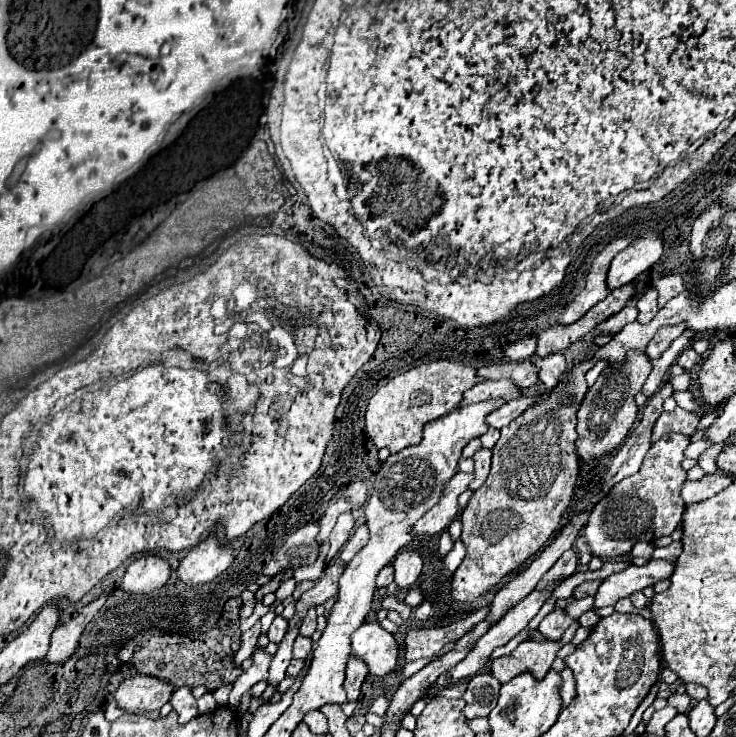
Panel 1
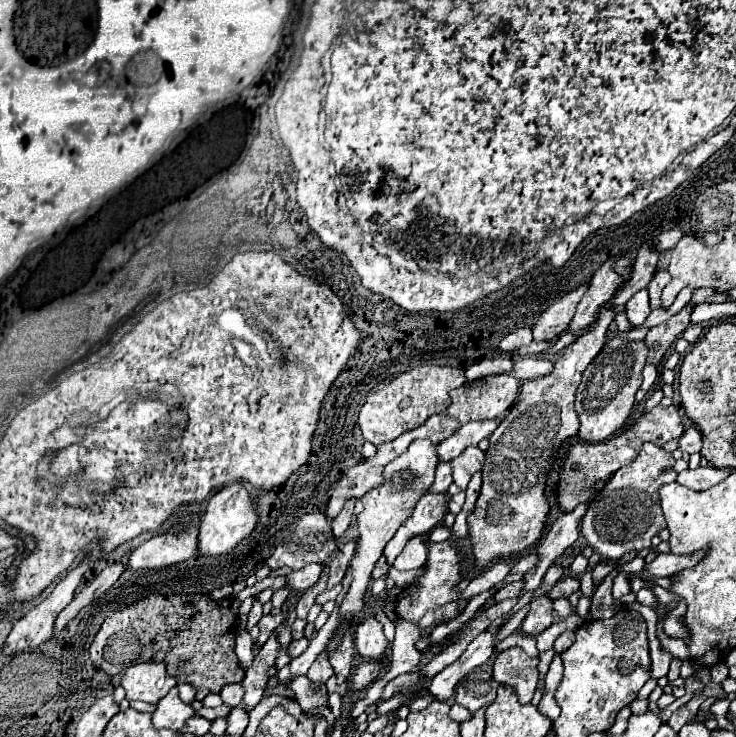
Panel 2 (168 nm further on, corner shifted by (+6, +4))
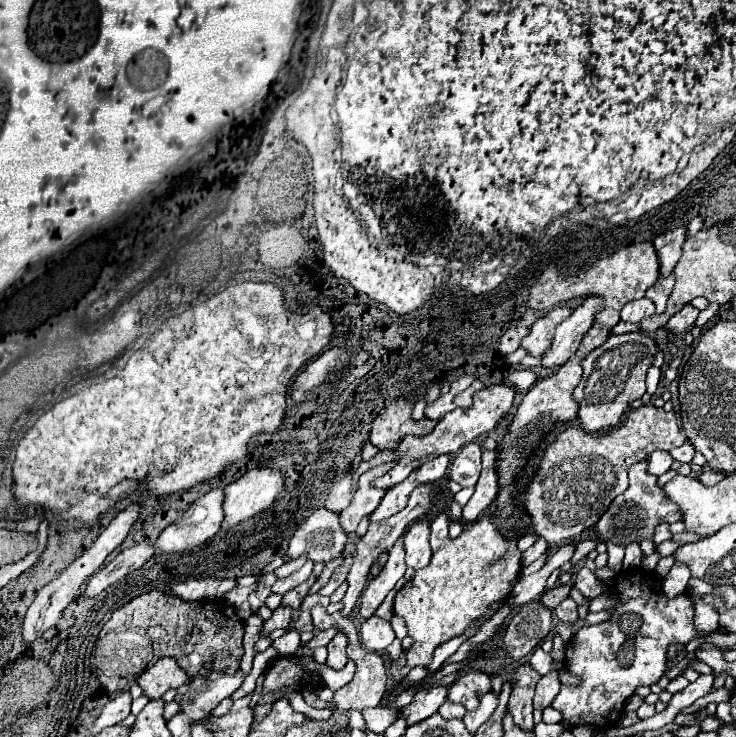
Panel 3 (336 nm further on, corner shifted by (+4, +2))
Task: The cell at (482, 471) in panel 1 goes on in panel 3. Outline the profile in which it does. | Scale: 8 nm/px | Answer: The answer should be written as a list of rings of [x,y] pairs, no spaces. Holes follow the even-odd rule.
[[[471,442],[463,446],[451,460],[451,480],[465,486],[475,486],[481,472],[481,446]]]

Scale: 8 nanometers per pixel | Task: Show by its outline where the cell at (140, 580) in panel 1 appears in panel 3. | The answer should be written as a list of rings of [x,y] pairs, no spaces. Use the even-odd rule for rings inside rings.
[[[211,490],[209,494],[195,500],[189,510],[171,526],[167,526],[157,542],[157,554],[185,552],[211,540],[223,522],[223,490]]]

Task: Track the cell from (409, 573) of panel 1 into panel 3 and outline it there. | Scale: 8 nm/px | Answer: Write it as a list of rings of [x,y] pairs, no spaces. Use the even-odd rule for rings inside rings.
[[[421,518],[405,532],[405,564],[419,570],[431,562],[429,546],[429,518]]]

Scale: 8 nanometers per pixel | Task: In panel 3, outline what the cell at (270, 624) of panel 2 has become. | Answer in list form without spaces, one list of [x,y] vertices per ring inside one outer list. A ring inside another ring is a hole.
[[[279,606],[277,610],[273,610],[273,616],[263,624],[263,632],[269,634],[269,632],[273,632],[277,628],[287,628],[289,622],[291,622],[291,608]]]

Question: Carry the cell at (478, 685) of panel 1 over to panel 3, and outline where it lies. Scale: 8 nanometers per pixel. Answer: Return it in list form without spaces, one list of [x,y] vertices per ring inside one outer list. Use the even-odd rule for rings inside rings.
[[[467,672],[461,674],[447,694],[449,702],[459,702],[467,710],[475,710],[479,706],[479,696],[491,690],[491,678],[483,672]]]

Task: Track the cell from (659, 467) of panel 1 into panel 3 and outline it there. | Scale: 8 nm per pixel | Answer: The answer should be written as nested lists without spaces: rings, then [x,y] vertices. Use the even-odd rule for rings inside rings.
[[[647,460],[633,464],[629,470],[629,488],[617,496],[607,512],[599,518],[595,524],[597,538],[601,542],[613,542],[619,546],[627,546],[631,542],[641,542],[641,540],[651,540],[653,530],[667,522],[677,522],[679,520],[679,508],[665,496],[665,492],[657,486],[657,476],[647,472]]]

